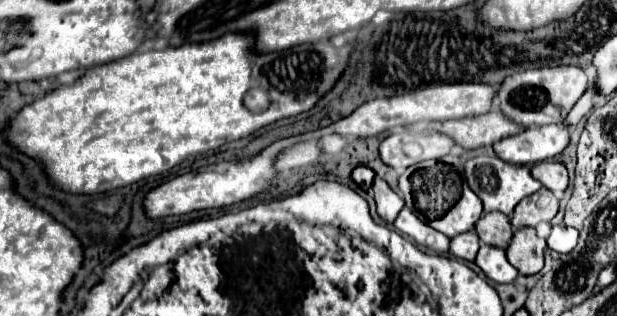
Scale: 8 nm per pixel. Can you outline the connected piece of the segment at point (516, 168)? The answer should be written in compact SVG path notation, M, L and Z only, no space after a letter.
M478 156L478 158L472 158L472 160L466 162L464 172L466 172L468 186L482 200L484 212L498 210L498 212L508 216L508 214L512 214L514 206L522 198L526 198L526 196L530 196L530 194L534 194L534 192L538 192L542 188L542 184L532 178L528 164L526 166L524 164L510 164L510 162L500 160L498 156Z

